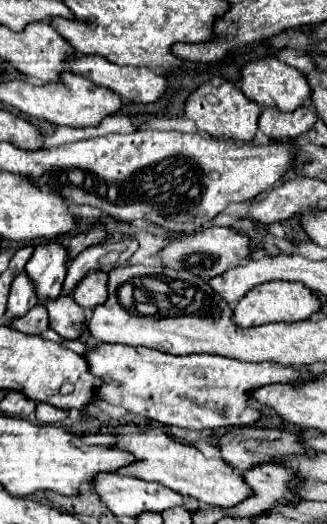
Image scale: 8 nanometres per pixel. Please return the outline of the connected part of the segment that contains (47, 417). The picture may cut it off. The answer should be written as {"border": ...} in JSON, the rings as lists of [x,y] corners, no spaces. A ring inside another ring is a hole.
{"border":[[[37,404],[35,418],[39,424],[61,424],[67,418],[67,412],[61,412],[59,408],[53,408],[49,404]]]}

